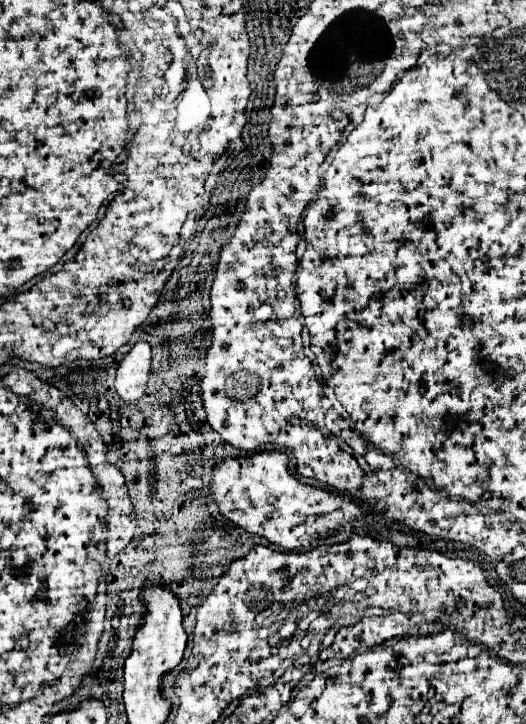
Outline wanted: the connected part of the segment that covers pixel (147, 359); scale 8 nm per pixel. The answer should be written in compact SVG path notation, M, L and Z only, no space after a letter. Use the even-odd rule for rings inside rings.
M137 342L119 362L115 392L129 406L137 404L145 394L145 386L151 370L151 346L147 342Z

